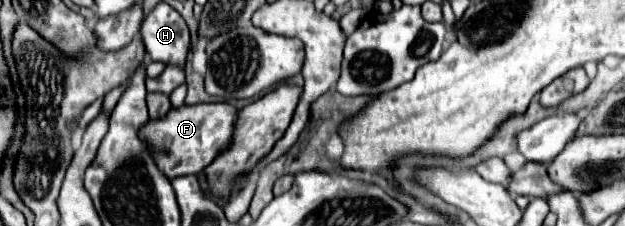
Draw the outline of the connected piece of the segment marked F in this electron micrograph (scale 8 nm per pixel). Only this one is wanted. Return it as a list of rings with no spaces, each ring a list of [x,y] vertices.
[[[231,104],[181,106],[169,112],[165,120],[149,120],[145,128],[141,128],[141,140],[155,148],[153,156],[157,156],[157,164],[161,164],[161,170],[171,178],[183,174],[197,174],[231,146],[237,114],[239,108]]]

